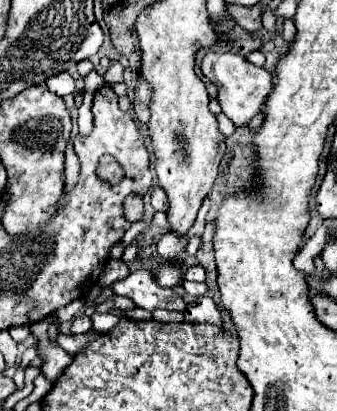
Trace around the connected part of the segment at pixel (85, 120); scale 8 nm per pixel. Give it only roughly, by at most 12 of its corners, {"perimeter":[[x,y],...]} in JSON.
{"perimeter":[[93,93],[83,95],[79,107],[79,133],[93,129],[91,101]]}

